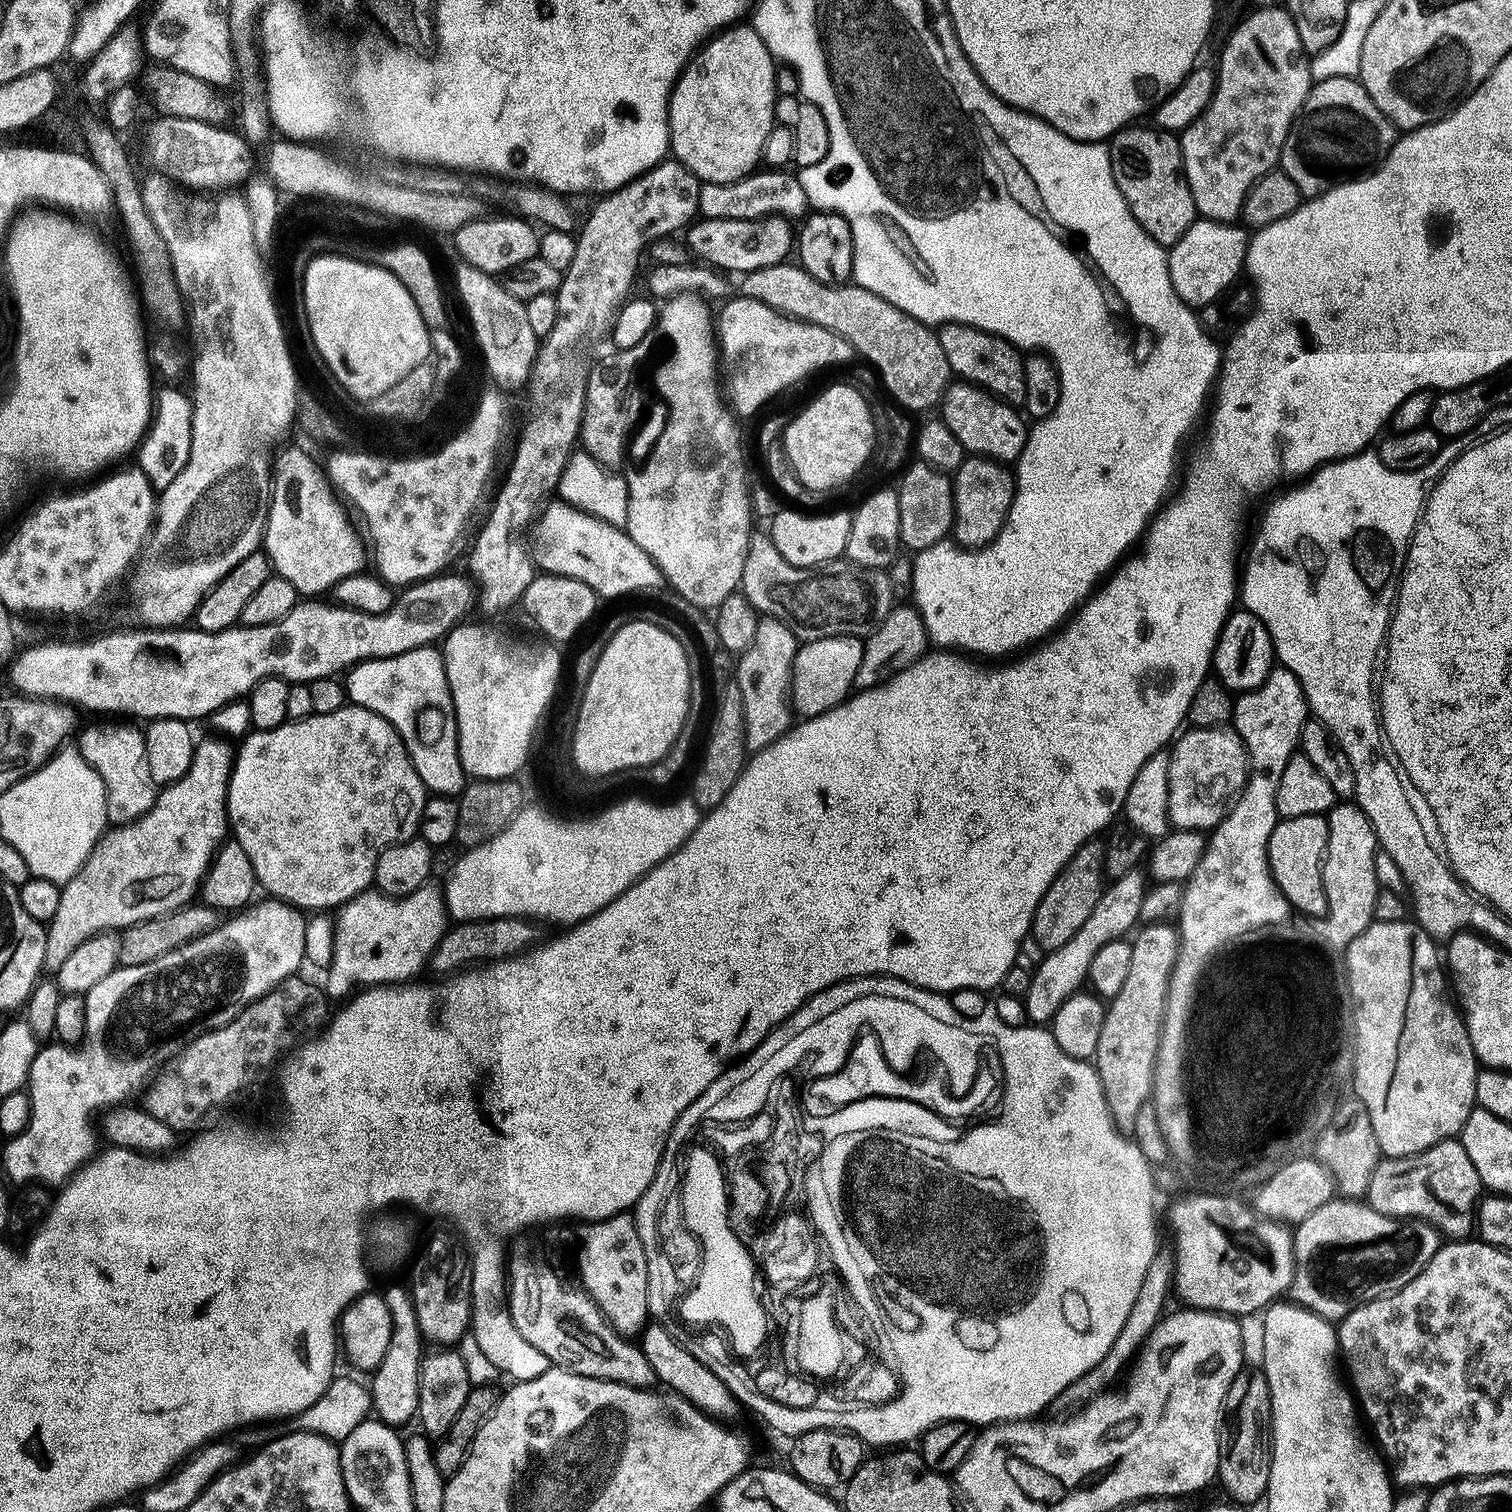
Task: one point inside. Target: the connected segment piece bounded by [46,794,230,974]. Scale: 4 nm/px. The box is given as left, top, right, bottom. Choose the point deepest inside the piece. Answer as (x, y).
(151, 867)

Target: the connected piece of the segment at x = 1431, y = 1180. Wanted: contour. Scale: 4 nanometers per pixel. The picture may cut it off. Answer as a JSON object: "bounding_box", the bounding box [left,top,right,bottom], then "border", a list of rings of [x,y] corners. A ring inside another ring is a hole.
{"bounding_box":[1366,1139,1485,1242],"border":[[[1455,1139],[1410,1158],[1381,1159],[1378,1170],[1374,1170],[1366,1200],[1378,1214],[1399,1220],[1425,1220],[1449,1241],[1463,1242],[1473,1235],[1478,1205],[1485,1192],[1482,1178],[1478,1178],[1478,1170],[1474,1170],[1474,1162],[1470,1162],[1459,1139]]]}

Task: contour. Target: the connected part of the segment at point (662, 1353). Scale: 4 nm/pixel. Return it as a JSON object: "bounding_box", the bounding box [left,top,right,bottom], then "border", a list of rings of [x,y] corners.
{"bounding_box":[642,1323,742,1422],"border":[[[653,1323],[644,1329],[642,1333],[642,1347],[646,1358],[650,1358],[650,1366],[654,1366],[654,1374],[661,1385],[667,1386],[678,1396],[684,1396],[694,1406],[698,1406],[708,1416],[721,1422],[732,1422],[739,1412],[742,1412],[741,1405],[732,1397],[732,1392],[690,1350],[680,1345],[678,1340],[672,1337],[660,1324]]]}

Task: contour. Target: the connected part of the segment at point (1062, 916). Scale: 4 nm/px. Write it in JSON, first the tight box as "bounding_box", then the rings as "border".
{"bounding_box":[1031,842,1106,953],"border":[[[1093,842],[1082,846],[1078,854],[1058,874],[1058,878],[1050,886],[1050,890],[1042,898],[1032,923],[1031,939],[1037,940],[1044,947],[1045,953],[1057,952],[1086,922],[1090,914],[1094,914],[1094,906],[1102,898],[1106,887],[1106,848],[1100,842]]]}

